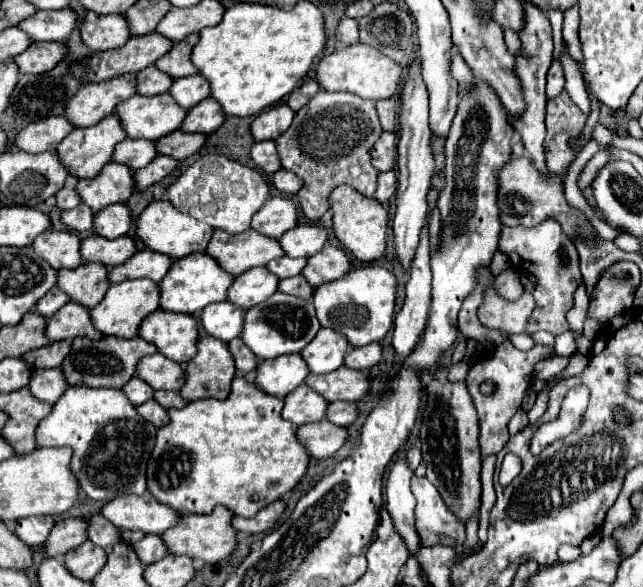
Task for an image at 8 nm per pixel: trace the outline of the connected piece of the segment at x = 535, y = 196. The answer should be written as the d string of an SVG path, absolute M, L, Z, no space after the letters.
M518 157L500 171L498 207L500 207L502 225L532 227L532 225L540 225L540 221L546 221L548 217L552 217L554 221L558 221L562 225L564 233L572 239L572 243L578 249L580 269L582 269L582 275L584 275L588 299L592 299L592 291L594 291L596 281L600 279L600 273L604 269L608 269L610 265L614 265L616 261L624 261L624 251L618 249L612 241L600 239L598 233L594 231L592 223L586 219L586 215L566 201L562 177L556 177L554 173L538 171L534 167L532 159L528 159L528 157Z

